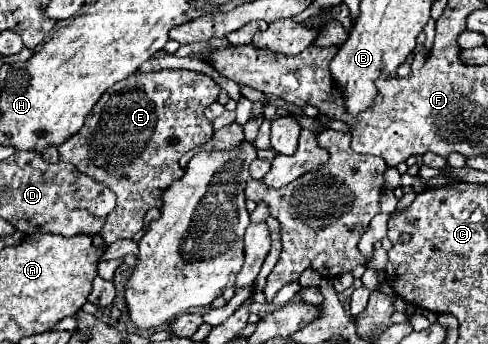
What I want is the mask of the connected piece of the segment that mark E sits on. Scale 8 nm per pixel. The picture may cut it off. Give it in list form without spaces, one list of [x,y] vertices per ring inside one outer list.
[[[159,70],[159,72],[135,72],[127,76],[125,80],[117,82],[107,90],[91,114],[87,116],[87,122],[83,128],[67,138],[57,150],[59,158],[63,162],[73,164],[77,170],[83,170],[91,178],[107,184],[119,198],[119,206],[113,210],[113,214],[107,218],[107,224],[101,230],[101,236],[107,244],[121,240],[121,238],[133,238],[137,232],[143,230],[143,218],[145,212],[153,206],[159,206],[161,192],[175,182],[175,178],[181,178],[183,170],[179,166],[179,158],[193,150],[195,146],[201,146],[211,138],[213,128],[211,122],[203,116],[203,110],[217,100],[221,88],[205,74],[191,72],[191,70]]]

